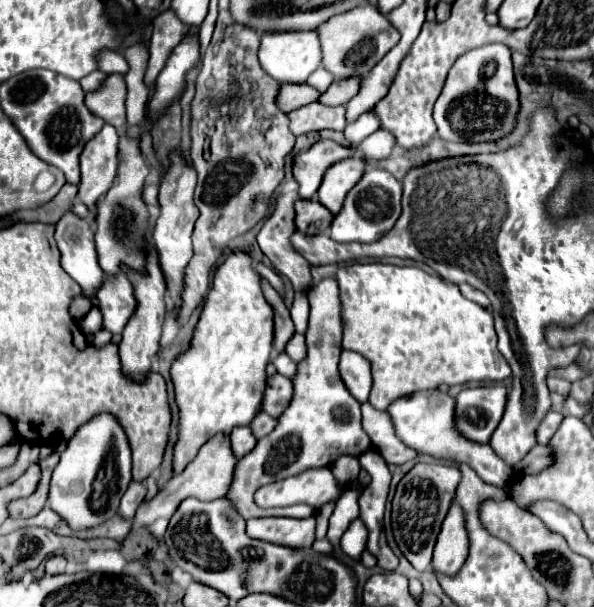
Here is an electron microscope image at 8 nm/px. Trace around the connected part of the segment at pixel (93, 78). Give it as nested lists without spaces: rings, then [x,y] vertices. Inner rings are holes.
[[[92,71],[88,77],[82,77],[80,79],[80,85],[84,91],[94,91],[100,87],[100,83],[106,79],[108,75],[106,73],[100,73],[100,71]]]

